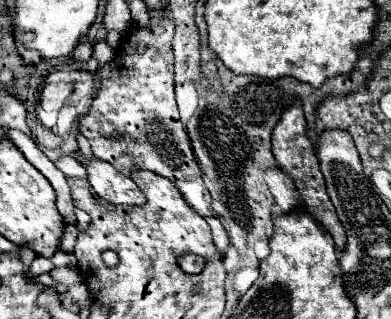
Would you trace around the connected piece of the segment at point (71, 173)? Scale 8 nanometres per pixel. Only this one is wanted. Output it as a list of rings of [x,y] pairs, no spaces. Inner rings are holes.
[[[60,158],[60,160],[56,160],[56,168],[68,178],[86,180],[86,168],[76,158]]]

